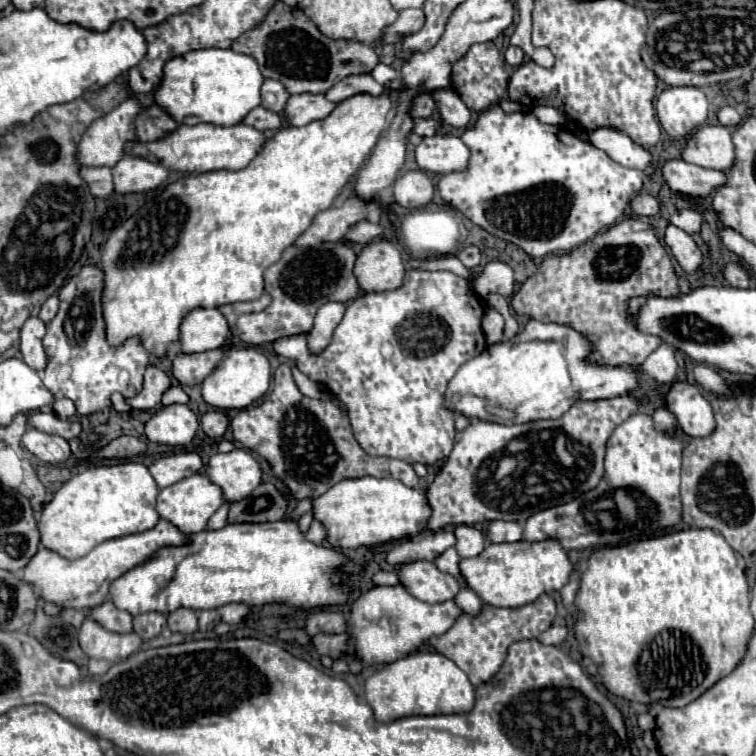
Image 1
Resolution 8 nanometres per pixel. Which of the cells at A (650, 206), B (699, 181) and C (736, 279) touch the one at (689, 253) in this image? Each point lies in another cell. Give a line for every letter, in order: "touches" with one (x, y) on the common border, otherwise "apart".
A: apart
B: apart
C: apart

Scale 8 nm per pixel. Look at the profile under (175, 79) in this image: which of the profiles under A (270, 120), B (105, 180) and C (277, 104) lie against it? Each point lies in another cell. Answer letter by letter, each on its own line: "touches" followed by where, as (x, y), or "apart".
A: touches (249, 112)
B: apart
C: touches (260, 92)

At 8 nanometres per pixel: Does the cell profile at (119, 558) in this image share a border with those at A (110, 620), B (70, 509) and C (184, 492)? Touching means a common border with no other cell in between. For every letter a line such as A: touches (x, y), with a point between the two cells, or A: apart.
A: touches (97, 603)
B: touches (98, 544)
C: touches (175, 525)

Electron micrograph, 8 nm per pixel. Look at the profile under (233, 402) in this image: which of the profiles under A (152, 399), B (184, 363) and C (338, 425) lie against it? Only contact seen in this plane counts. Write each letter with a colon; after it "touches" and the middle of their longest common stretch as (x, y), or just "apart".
A: apart
B: touches (214, 367)
C: touches (261, 398)

